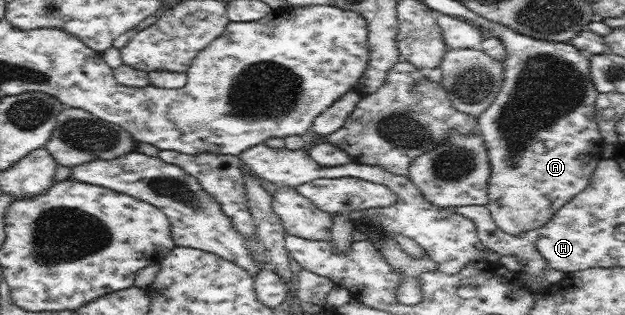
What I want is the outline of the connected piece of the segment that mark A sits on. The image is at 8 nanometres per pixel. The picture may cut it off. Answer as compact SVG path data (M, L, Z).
M493 22L493 27L502 31L499 38L504 44L506 57L501 63L504 64L504 79L502 87L496 96L496 99L490 104L490 107L482 115L477 117L478 132L482 135L489 162L491 163L491 176L488 182L488 201L485 205L490 211L495 224L502 228L510 235L521 235L527 231L536 230L552 217L565 204L568 203L577 193L587 188L590 183L592 174L598 162L603 158L603 141L601 131L599 130L597 121L595 120L595 99L599 94L590 75L590 55L581 52L569 42L555 42L552 40L534 39L532 36L522 35L515 29Z

